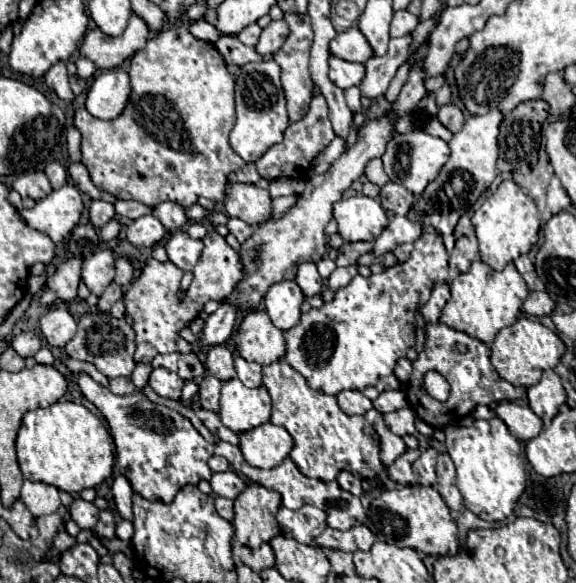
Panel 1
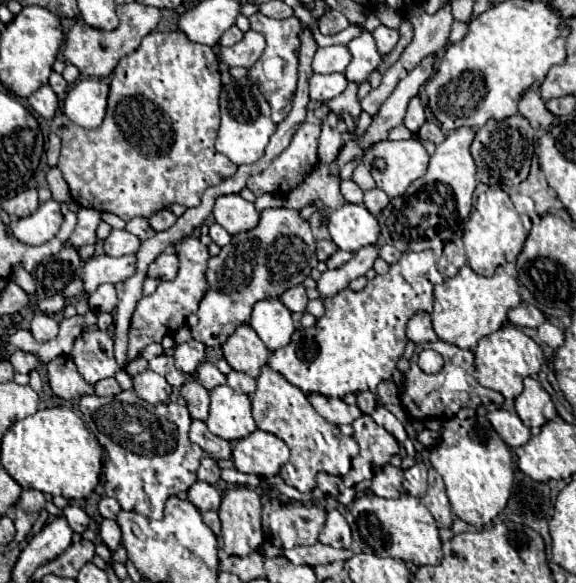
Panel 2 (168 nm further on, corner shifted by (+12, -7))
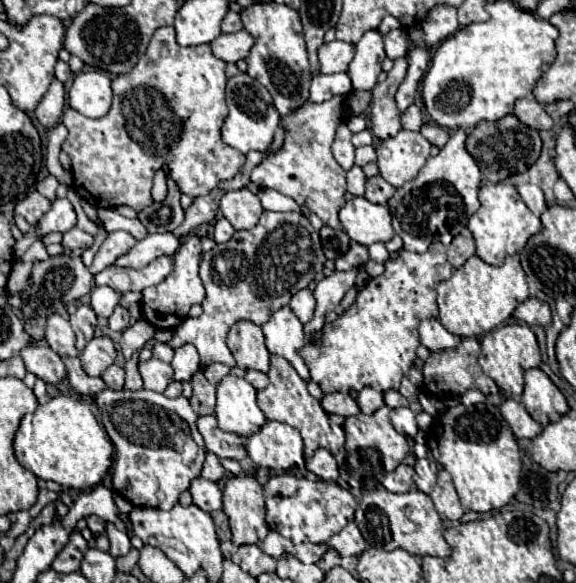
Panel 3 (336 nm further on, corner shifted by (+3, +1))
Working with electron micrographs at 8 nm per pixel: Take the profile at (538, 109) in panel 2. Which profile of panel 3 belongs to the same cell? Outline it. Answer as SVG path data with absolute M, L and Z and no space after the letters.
M519 98L515 102L513 116L517 116L519 122L533 130L551 130L555 124L553 118L545 112L543 104L539 104L535 98Z

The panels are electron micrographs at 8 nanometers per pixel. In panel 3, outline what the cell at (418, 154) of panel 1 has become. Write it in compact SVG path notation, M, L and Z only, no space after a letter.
M401 130L397 136L379 142L377 166L381 176L395 188L413 180L429 158L431 144L411 130Z

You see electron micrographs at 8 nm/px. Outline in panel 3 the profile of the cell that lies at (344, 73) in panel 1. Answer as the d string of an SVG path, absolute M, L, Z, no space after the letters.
M345 72L341 74L317 74L311 80L311 102L325 102L337 94L349 94L351 88L351 80Z

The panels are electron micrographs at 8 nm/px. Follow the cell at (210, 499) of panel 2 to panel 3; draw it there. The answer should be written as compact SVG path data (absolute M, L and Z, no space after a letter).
M195 478L189 488L193 496L193 504L205 512L215 512L221 508L221 490L215 482L205 478Z

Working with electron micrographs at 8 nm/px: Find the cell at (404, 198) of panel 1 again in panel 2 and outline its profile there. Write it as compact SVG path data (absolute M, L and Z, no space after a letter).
M372 188L372 190L366 190L364 192L364 206L374 214L378 216L380 210L384 210L384 206L390 204L390 198L388 194L384 194L380 188Z

